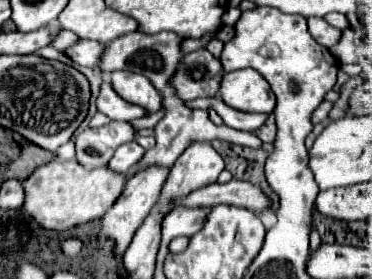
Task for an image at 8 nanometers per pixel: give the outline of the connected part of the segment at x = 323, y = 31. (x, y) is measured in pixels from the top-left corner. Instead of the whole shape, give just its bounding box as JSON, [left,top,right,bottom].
[307,16,341,48]

